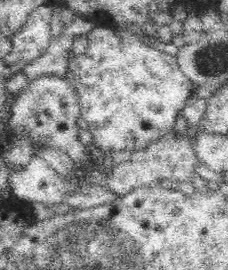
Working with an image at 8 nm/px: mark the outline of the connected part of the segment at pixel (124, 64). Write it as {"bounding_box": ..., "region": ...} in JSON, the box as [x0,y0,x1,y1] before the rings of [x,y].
{"bounding_box":[65,27,192,157],"region":[[[95,27],[88,34],[89,45],[84,53],[69,58],[65,75],[79,93],[79,115],[86,121],[92,135],[90,148],[97,157],[110,156],[120,151],[144,149],[153,139],[174,130],[176,116],[183,111],[184,102],[191,92],[192,81],[180,69],[177,56],[170,55],[162,47],[148,45],[124,27],[111,29]]]}

